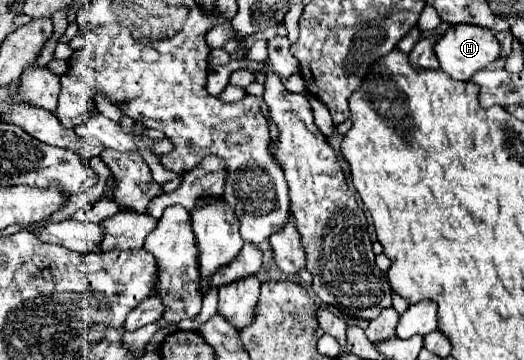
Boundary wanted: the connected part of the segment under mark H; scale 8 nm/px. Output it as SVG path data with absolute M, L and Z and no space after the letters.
M455 25L453 29L449 29L439 43L435 45L435 53L439 57L441 69L457 81L469 81L473 77L475 71L485 69L487 65L495 63L499 59L501 53L501 43L495 39L495 33L491 29L485 27L477 27L477 25Z

